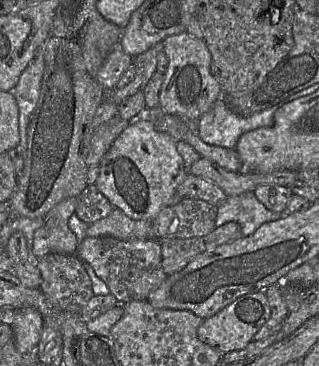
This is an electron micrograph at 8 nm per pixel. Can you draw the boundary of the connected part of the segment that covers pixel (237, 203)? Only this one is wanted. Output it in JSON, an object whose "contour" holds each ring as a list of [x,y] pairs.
{"contour":[[[254,191],[227,196],[217,207],[216,226],[230,221],[238,222],[242,228],[243,236],[251,235],[263,223],[277,220],[285,214],[268,209],[257,199]]]}

